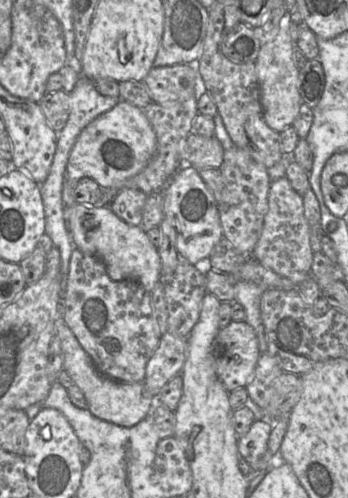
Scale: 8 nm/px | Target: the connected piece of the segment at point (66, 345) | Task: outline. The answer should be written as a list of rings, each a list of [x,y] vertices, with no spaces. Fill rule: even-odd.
[[[58,317],[55,322],[55,334],[58,334],[61,341],[64,369],[69,373],[75,385],[82,390],[88,410],[94,416],[122,427],[132,427],[152,412],[154,397],[147,392],[144,383],[120,382],[101,374],[63,317]]]

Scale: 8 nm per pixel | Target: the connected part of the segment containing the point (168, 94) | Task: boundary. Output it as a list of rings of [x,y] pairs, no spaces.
[[[195,63],[153,66],[143,81],[155,103],[185,101],[207,92]]]

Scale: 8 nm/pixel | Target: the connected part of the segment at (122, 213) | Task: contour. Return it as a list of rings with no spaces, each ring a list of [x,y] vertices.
[[[121,188],[109,207],[123,221],[141,226],[142,211],[148,195],[135,188]]]

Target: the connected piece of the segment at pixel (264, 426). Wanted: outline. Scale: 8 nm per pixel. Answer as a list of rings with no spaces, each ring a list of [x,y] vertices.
[[[255,420],[249,431],[238,438],[239,454],[254,470],[268,470],[271,465],[278,467],[285,463],[280,451],[274,455],[268,451],[268,439],[274,423]]]

